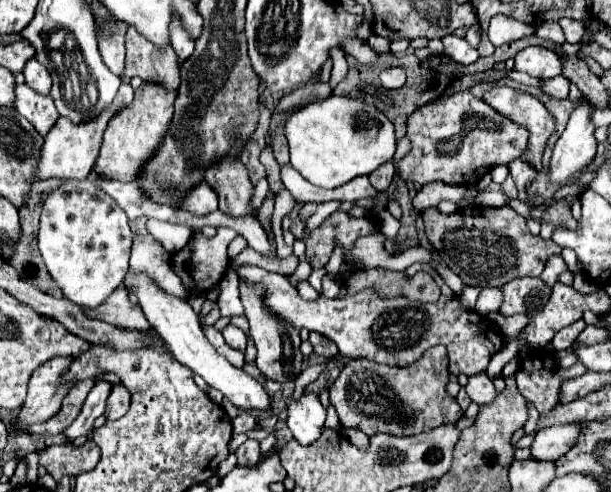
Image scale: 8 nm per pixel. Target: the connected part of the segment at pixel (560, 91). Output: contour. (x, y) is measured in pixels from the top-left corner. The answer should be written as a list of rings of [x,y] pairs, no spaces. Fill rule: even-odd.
[[[555,76],[551,80],[545,80],[541,90],[545,94],[549,94],[551,98],[567,98],[567,94],[569,94],[569,80],[563,78],[563,76]]]

